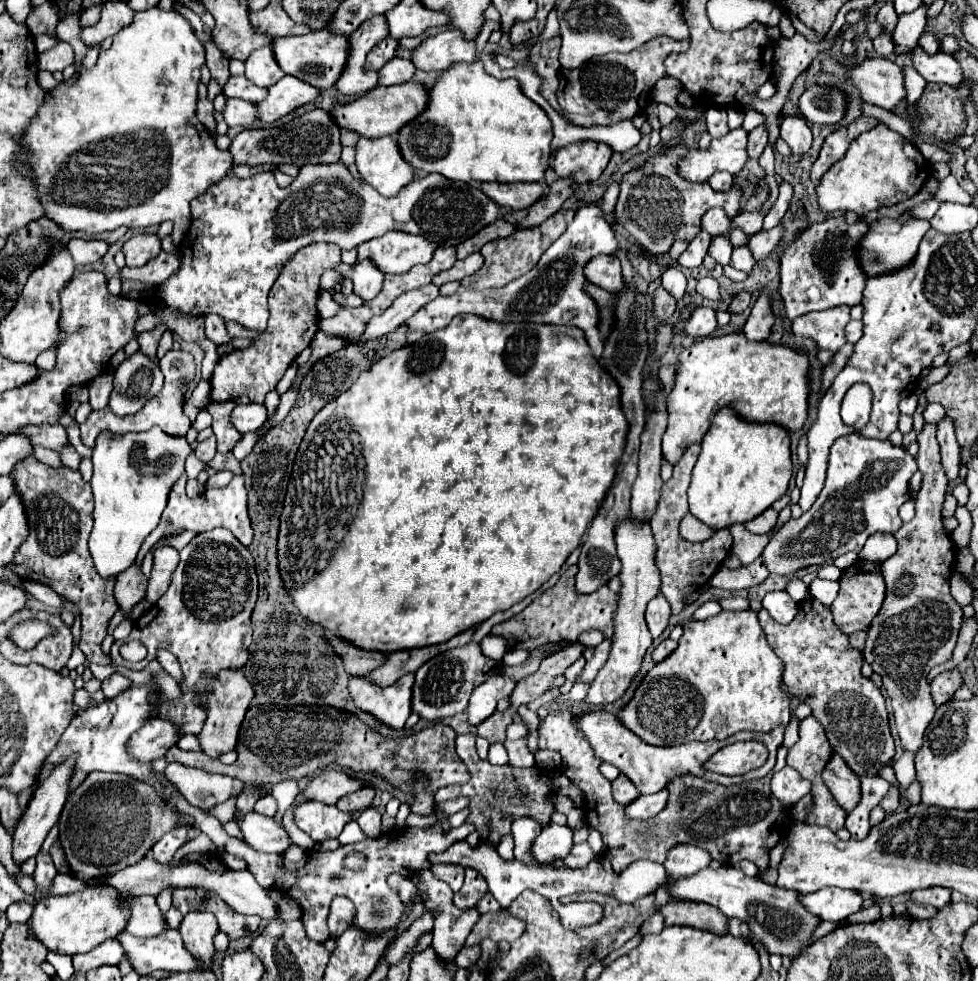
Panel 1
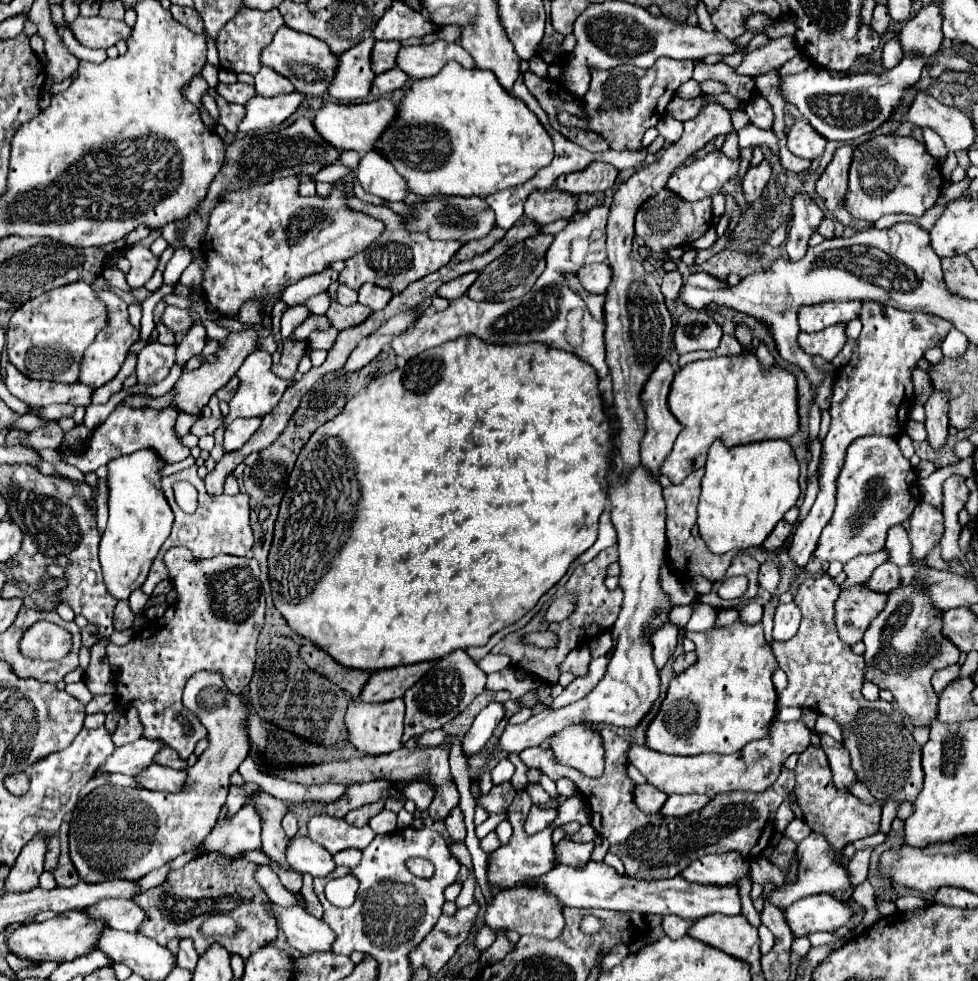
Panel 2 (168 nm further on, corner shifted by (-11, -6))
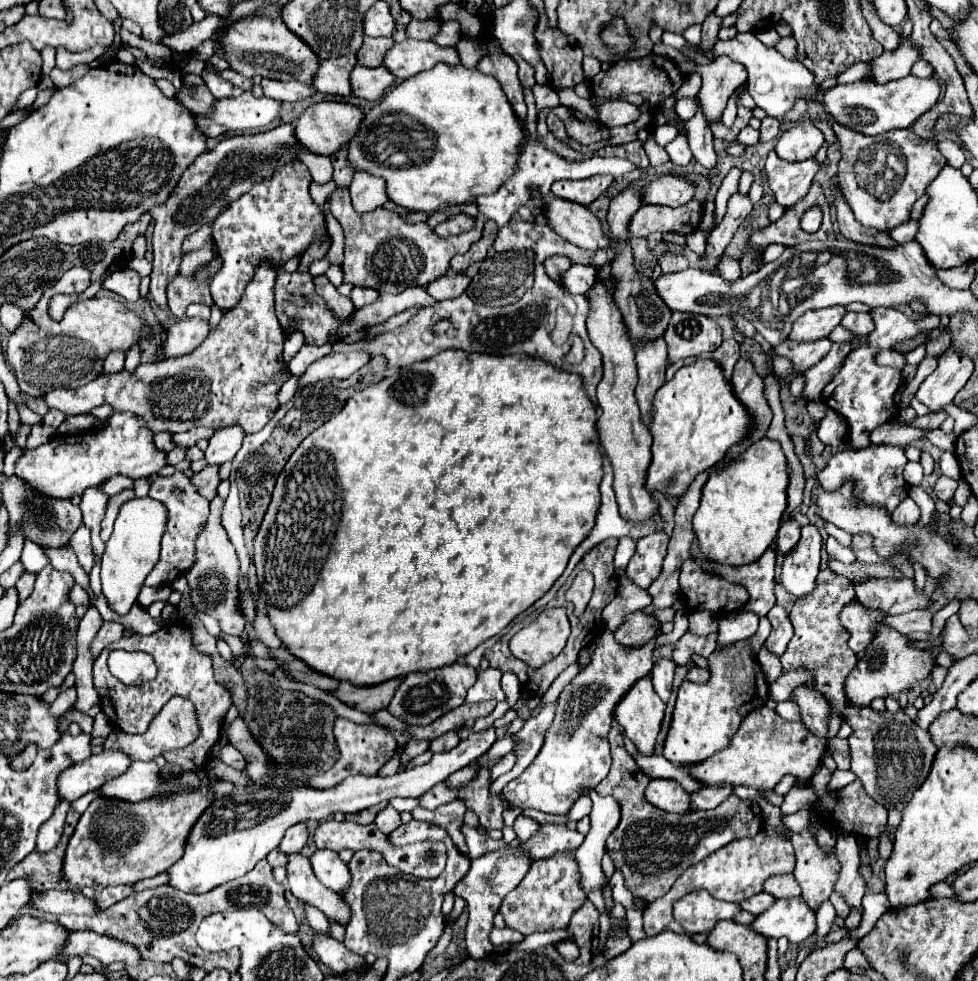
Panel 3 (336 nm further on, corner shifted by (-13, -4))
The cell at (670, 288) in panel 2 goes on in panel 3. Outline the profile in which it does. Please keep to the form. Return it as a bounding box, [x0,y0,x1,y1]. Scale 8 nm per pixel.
[659,252,687,274]

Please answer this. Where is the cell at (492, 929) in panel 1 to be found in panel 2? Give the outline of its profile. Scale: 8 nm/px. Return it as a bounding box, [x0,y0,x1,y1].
[485,886,563,940]

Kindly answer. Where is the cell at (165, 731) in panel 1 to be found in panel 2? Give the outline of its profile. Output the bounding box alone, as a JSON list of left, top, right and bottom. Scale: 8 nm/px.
[95,738,165,776]

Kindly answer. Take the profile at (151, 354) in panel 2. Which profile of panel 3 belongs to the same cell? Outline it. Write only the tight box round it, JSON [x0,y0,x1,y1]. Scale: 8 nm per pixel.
[155,318,209,360]

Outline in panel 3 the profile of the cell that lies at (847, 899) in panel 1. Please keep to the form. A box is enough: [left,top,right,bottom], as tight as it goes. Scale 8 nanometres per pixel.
[751,896,817,944]

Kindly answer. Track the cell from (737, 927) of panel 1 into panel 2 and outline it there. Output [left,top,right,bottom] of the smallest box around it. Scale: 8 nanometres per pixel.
[759,924,776,954]

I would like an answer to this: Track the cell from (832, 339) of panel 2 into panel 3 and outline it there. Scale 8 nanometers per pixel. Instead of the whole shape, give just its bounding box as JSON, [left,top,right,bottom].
[771,338,833,374]

